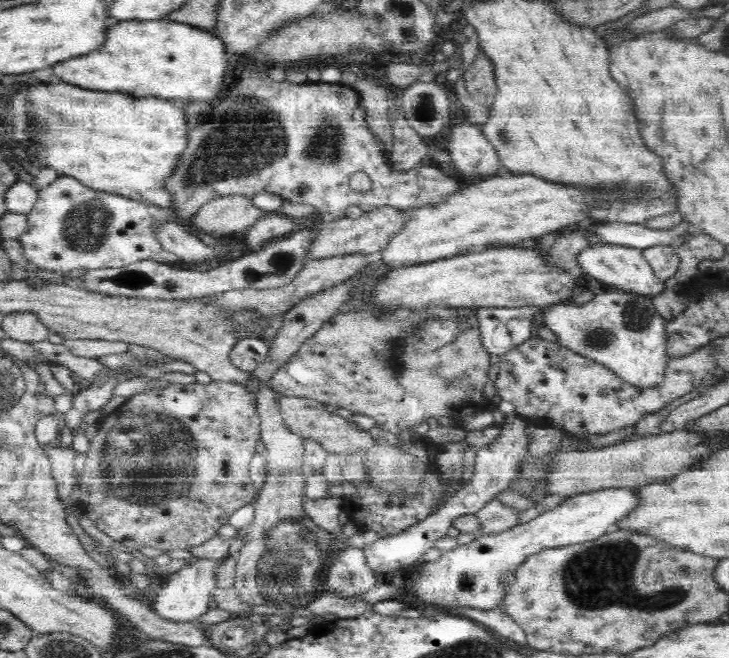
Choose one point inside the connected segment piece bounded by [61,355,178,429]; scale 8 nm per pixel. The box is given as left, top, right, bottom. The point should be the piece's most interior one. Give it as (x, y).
(104, 383)

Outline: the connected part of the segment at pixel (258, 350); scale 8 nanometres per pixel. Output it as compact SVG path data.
M256 335L244 338L230 352L229 361L231 365L240 372L251 373L267 355L268 343Z

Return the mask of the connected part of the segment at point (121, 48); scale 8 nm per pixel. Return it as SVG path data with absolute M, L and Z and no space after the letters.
M152 20L108 21L103 41L86 56L54 64L58 80L87 91L110 92L130 97L172 99L183 103L216 98L226 70L223 44L209 31L188 24Z

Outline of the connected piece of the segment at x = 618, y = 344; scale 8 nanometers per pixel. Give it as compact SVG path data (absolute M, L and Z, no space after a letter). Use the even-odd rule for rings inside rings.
M603 287L590 302L583 306L576 306L571 300L551 305L544 312L542 324L558 333L560 345L603 364L630 387L638 388L640 391L650 391L652 388L660 387L665 379L665 370L669 362L664 346L663 332L666 324L654 312L652 299Z

